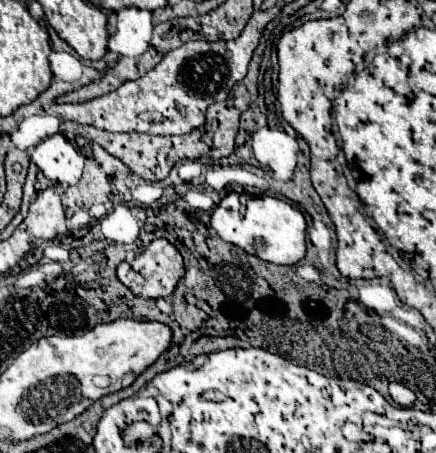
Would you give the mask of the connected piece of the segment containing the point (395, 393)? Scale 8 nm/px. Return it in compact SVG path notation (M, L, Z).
M390 383L390 395L402 407L412 407L412 403L416 401L416 395L402 383Z

